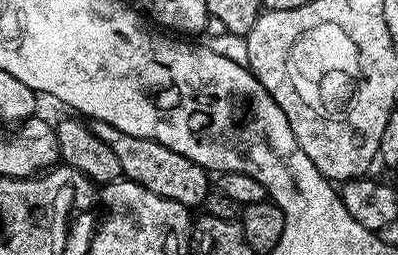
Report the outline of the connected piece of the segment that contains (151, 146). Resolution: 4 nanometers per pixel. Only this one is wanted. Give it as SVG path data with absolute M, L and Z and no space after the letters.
M91 120L91 129L117 159L121 161L121 170L126 179L145 186L145 190L153 190L153 194L161 194L161 198L173 198L173 202L181 202L186 208L195 210L206 198L208 169L193 162L185 154L177 154L177 150L169 150L169 146L161 146L156 140L137 138L133 134L125 134L125 130L117 130L117 126L109 126L104 120Z

